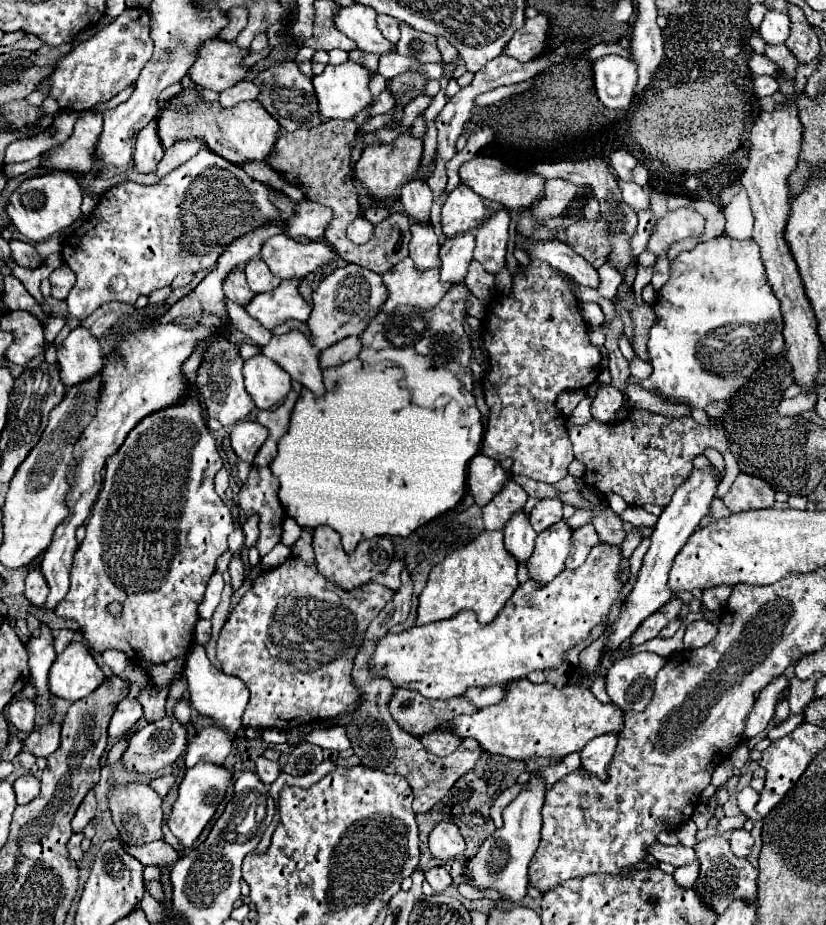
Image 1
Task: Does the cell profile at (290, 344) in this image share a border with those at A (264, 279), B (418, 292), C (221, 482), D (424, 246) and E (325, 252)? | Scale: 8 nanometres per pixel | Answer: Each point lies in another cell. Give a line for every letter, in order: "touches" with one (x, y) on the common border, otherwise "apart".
A: apart
B: apart
C: apart
D: apart
E: apart

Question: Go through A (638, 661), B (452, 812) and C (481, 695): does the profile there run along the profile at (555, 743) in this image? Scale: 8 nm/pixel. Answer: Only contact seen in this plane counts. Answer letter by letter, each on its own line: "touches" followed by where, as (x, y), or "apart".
A: touches (617, 706)
B: touches (504, 755)
C: touches (496, 702)

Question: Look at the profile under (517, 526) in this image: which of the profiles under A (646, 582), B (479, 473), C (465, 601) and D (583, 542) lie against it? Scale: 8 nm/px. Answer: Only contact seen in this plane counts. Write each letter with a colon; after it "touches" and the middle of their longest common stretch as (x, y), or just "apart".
A: apart
B: apart
C: touches (507, 548)
D: apart

